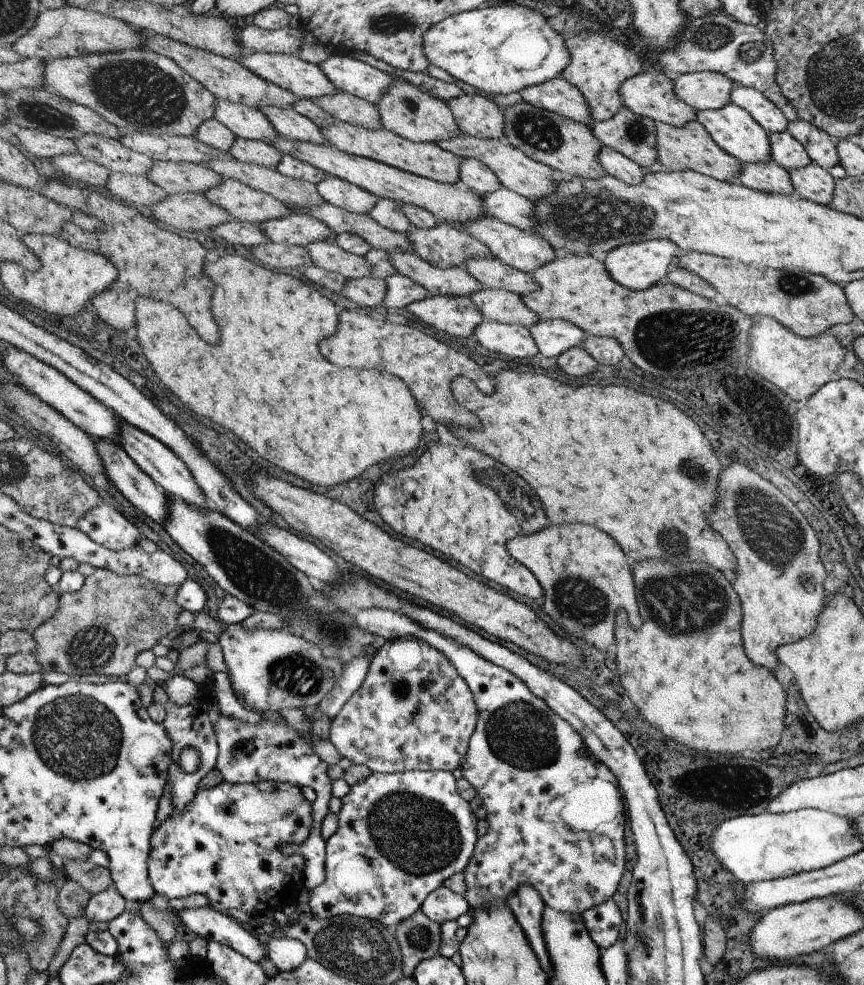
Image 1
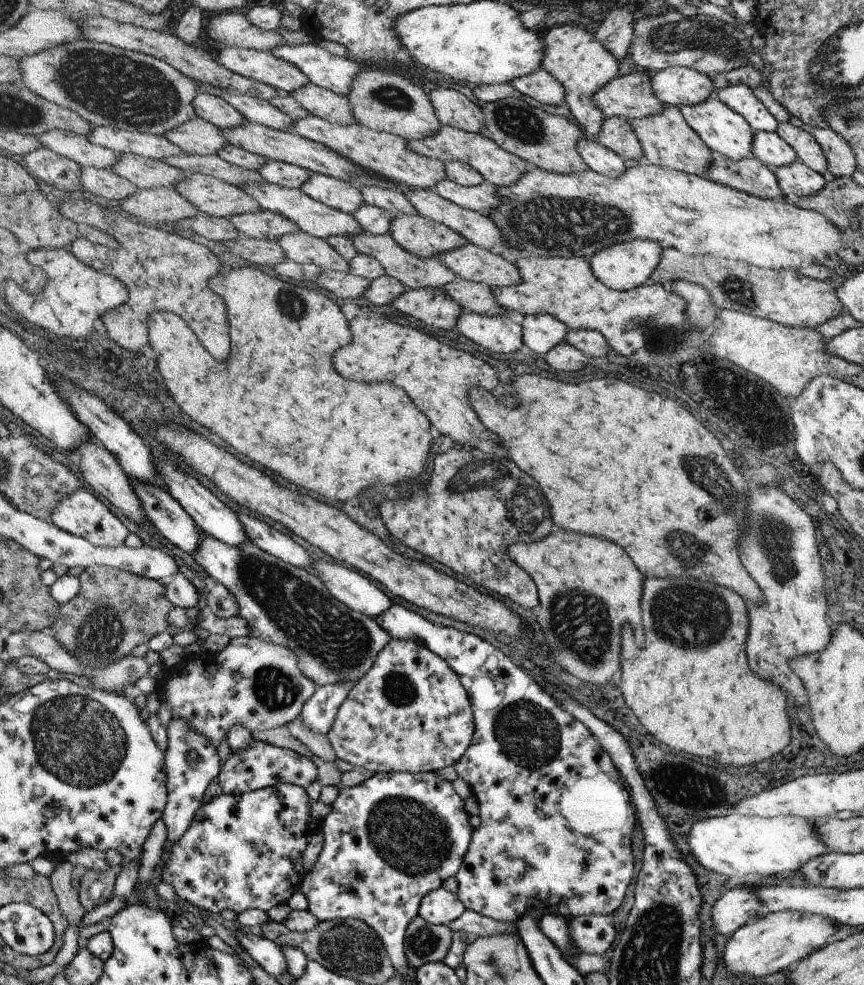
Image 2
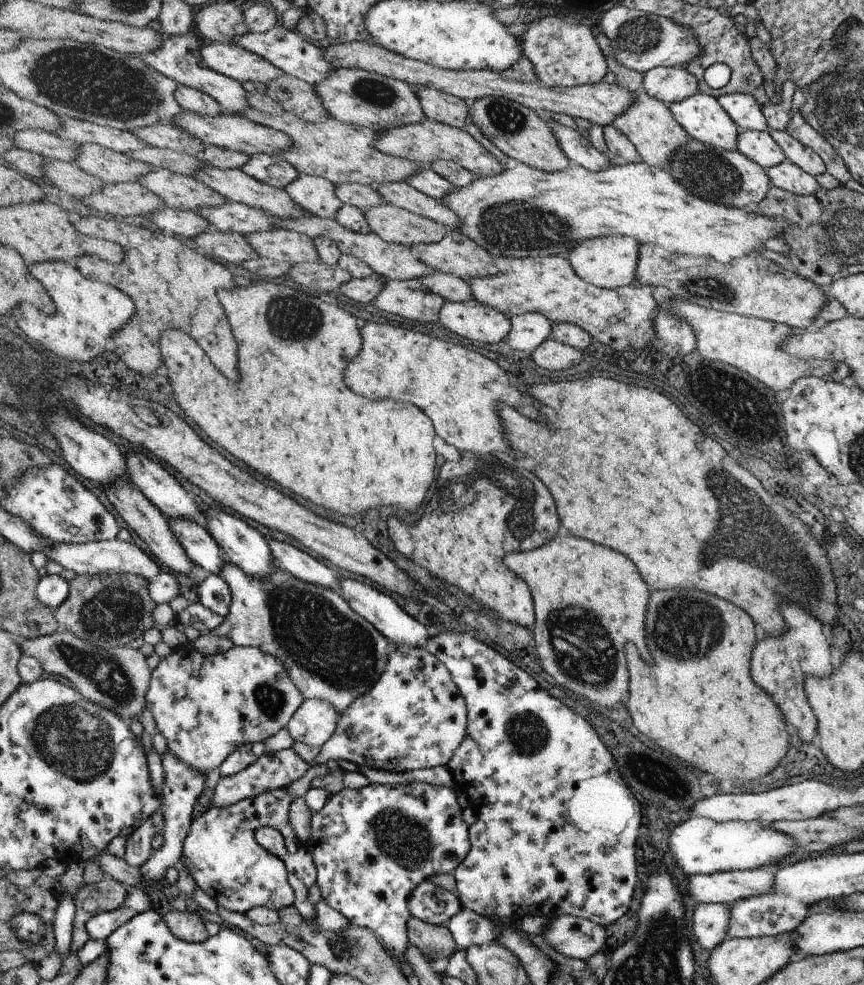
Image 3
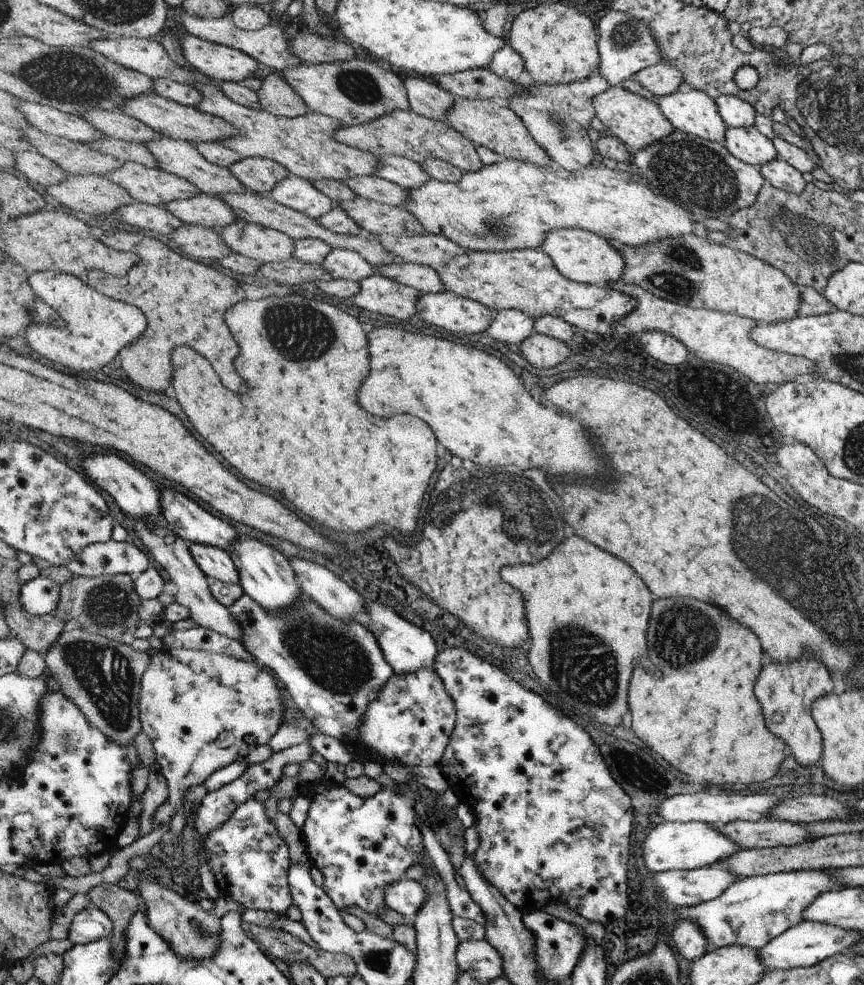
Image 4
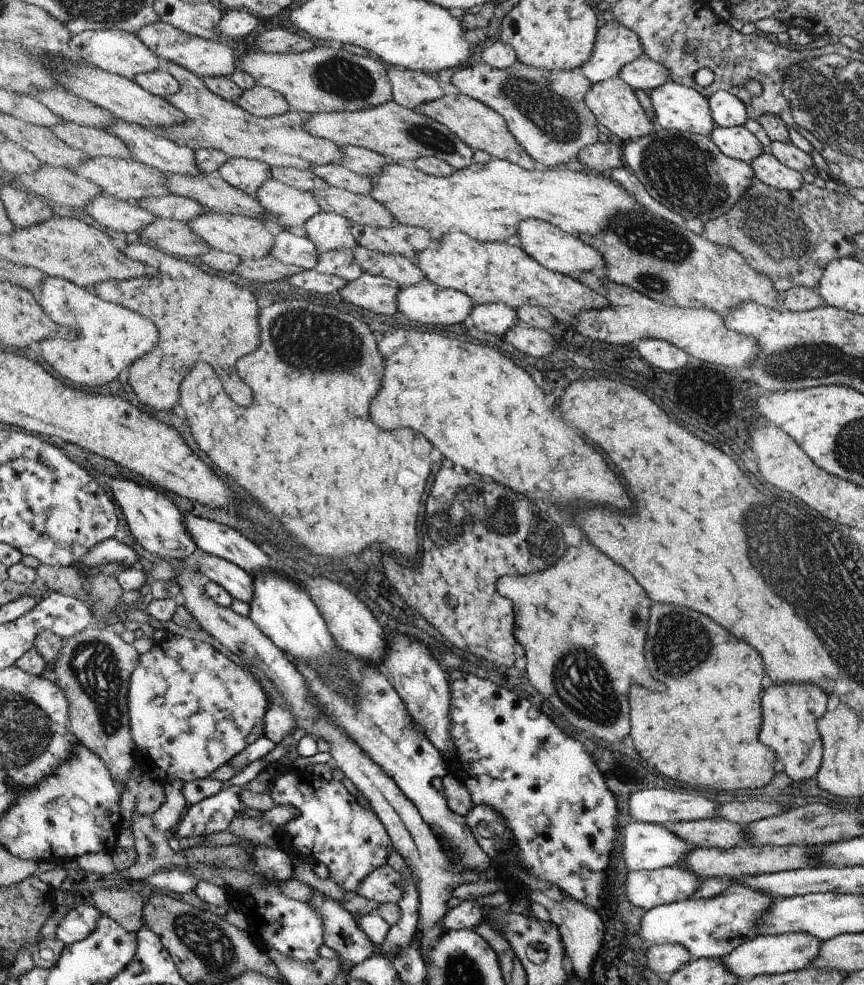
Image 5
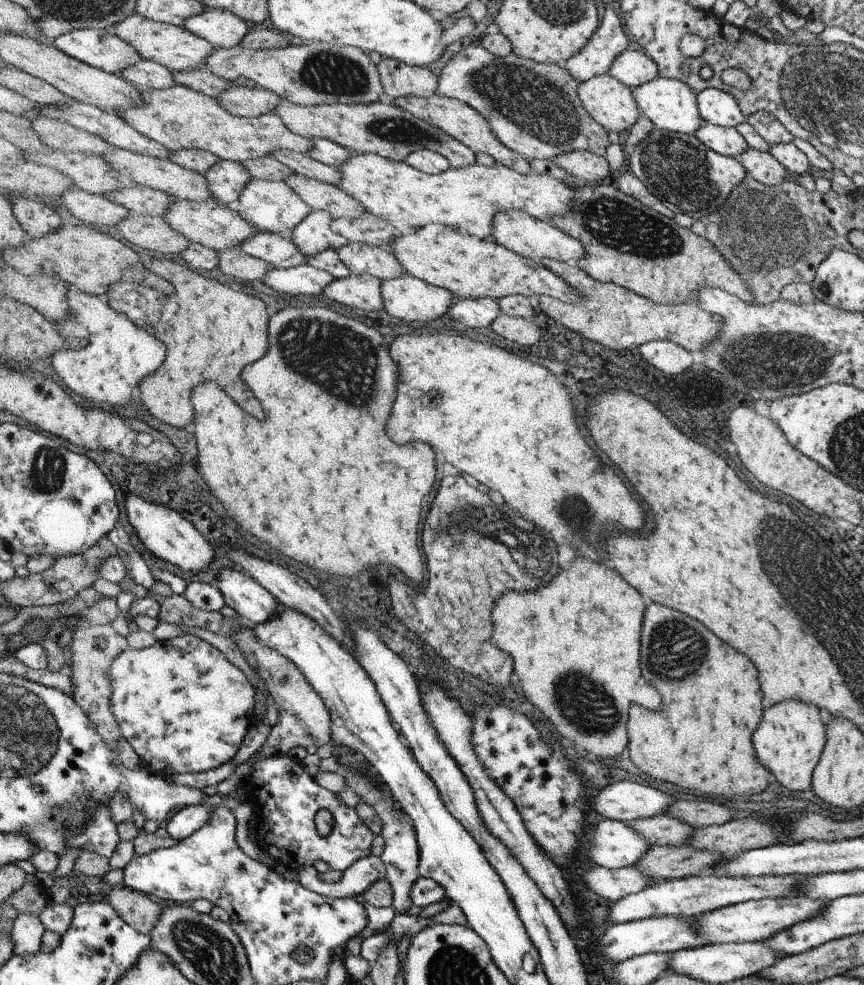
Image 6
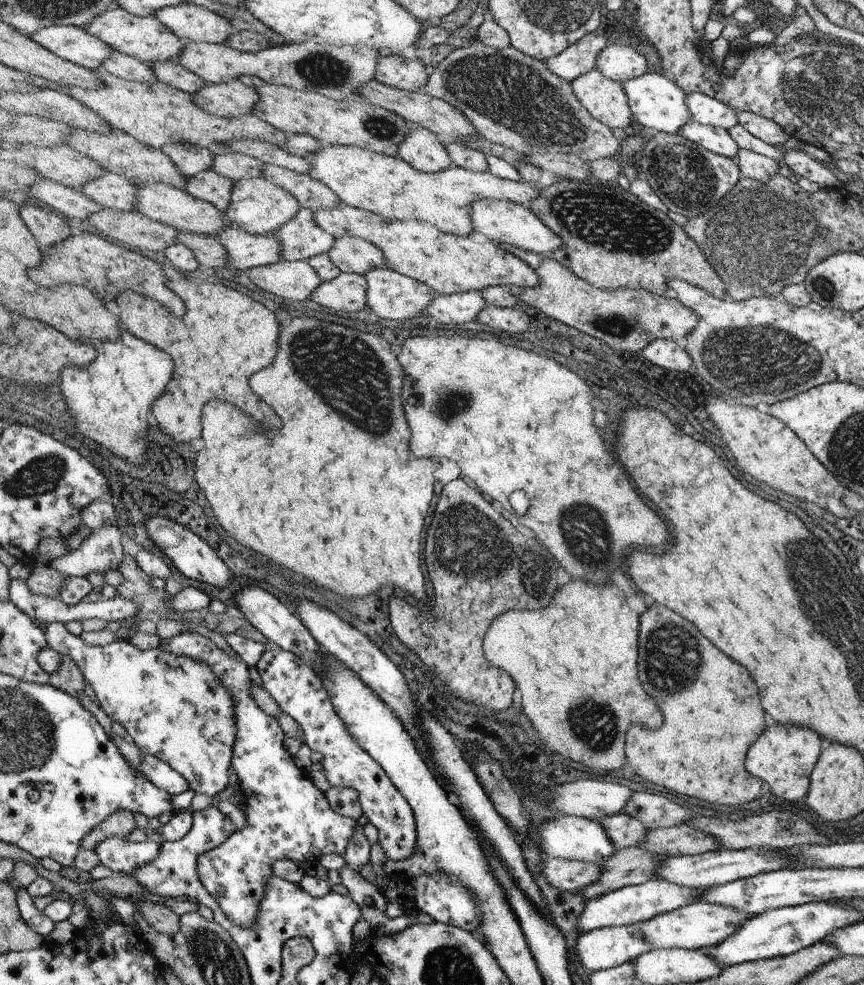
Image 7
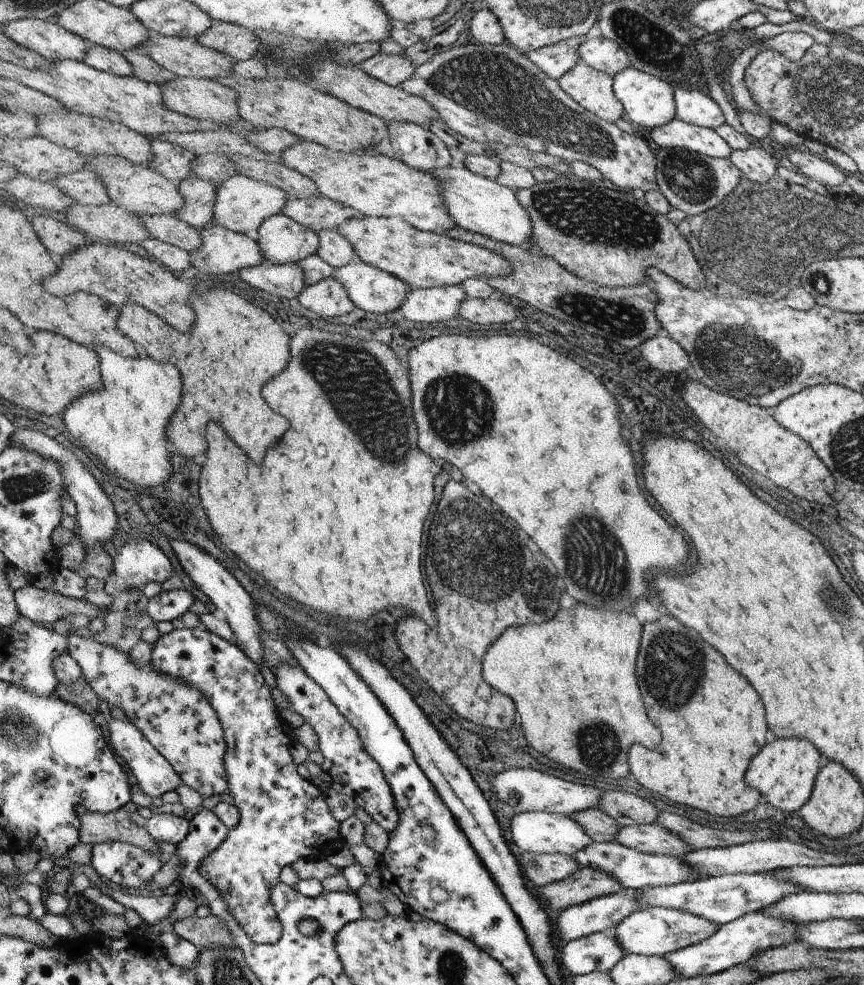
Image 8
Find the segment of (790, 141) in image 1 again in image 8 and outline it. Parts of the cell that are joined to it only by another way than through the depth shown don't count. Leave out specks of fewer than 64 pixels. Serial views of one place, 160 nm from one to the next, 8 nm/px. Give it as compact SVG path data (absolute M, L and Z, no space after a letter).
M679 118L652 129L651 137L661 148L695 150L698 154L707 154L709 157L728 159L733 152L728 142L715 129L693 125Z

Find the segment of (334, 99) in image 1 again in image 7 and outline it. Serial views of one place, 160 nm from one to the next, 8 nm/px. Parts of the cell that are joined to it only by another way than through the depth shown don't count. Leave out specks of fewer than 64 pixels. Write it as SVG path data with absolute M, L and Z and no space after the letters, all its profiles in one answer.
M240 79L220 84L209 83L192 96L205 111L228 118L250 115L260 102L257 90L246 86Z

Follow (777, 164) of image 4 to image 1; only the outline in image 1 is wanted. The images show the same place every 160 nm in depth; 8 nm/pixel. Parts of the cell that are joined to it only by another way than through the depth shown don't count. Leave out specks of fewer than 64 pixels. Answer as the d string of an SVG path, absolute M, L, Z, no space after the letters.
M812 162L802 169L790 170L796 195L824 205L830 205L835 191L835 179L819 164Z

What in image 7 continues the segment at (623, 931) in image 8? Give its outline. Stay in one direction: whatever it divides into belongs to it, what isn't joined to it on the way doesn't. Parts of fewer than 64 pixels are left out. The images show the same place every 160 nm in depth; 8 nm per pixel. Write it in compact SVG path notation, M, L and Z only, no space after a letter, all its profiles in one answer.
M698 901L638 924L653 949L704 949L720 945L756 915L730 905Z

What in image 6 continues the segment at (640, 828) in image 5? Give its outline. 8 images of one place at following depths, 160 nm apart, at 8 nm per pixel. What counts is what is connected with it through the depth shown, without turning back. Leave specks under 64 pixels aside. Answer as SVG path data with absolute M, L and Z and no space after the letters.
M602 820L592 829L590 858L607 869L634 867L651 850L651 844L629 823Z

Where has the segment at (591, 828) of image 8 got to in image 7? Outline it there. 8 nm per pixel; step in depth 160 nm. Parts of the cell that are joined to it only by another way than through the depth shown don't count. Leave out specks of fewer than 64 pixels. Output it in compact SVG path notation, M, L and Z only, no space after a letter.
M624 812L606 817L598 822L608 830L610 838L618 849L635 847L642 843L649 830L652 830L648 827L645 828L642 821Z

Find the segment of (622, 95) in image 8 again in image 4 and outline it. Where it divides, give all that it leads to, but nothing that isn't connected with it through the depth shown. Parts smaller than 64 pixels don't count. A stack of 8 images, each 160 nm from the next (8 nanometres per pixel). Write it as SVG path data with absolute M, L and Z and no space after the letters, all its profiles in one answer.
M684 83L679 86L679 89L676 90L675 93L669 94L666 97L656 98L656 101L666 118L672 122L675 131L703 138L705 141L724 144L728 126L722 117L722 114L720 114L718 104L711 95Z

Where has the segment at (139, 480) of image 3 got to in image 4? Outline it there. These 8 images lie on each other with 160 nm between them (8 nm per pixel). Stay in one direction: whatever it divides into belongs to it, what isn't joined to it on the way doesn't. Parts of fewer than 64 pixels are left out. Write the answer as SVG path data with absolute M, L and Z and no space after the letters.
M162 487L160 489L161 514L164 522L180 538L191 543L204 543L229 550L229 546L237 539L238 533L228 522L222 521L218 516L214 516L206 511L200 504L183 493L174 491L172 488Z

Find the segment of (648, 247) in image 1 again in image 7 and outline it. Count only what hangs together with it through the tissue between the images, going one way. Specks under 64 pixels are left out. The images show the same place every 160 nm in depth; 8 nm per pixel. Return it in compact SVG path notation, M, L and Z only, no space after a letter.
M484 199L472 204L473 226L476 232L482 232L489 238L492 245L508 244L520 247L525 251L534 251L551 256L554 250L560 248L563 240L530 209L512 201Z

